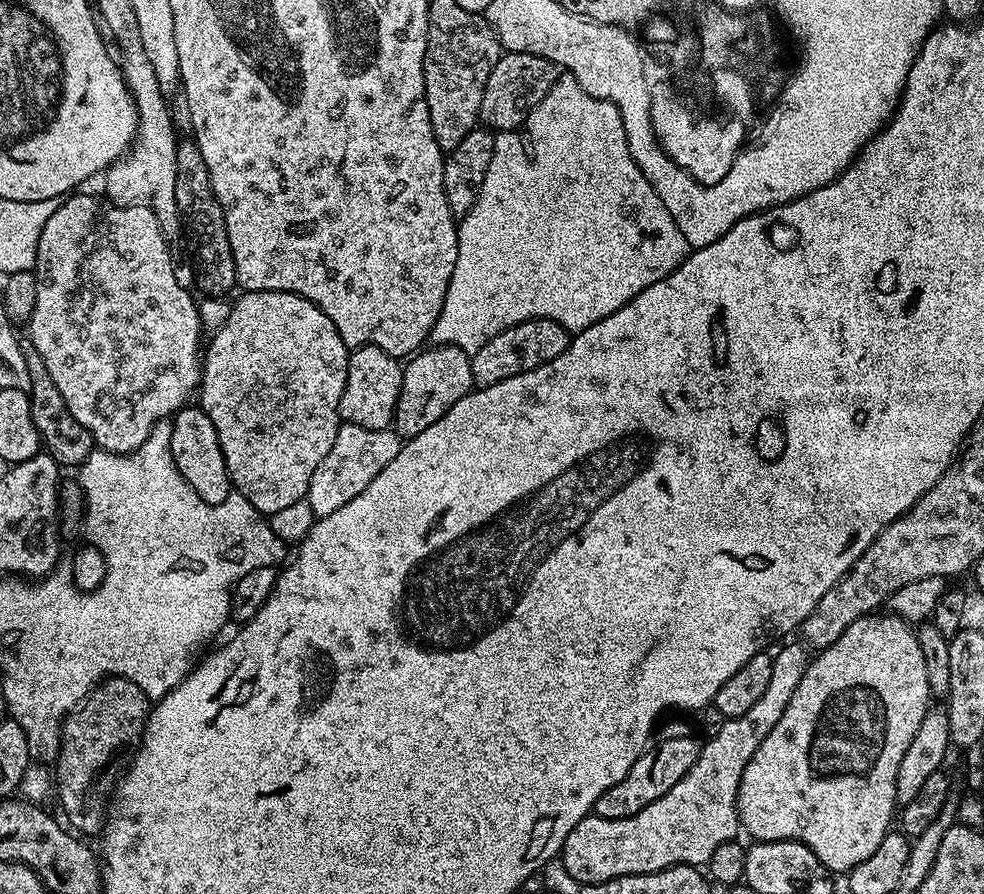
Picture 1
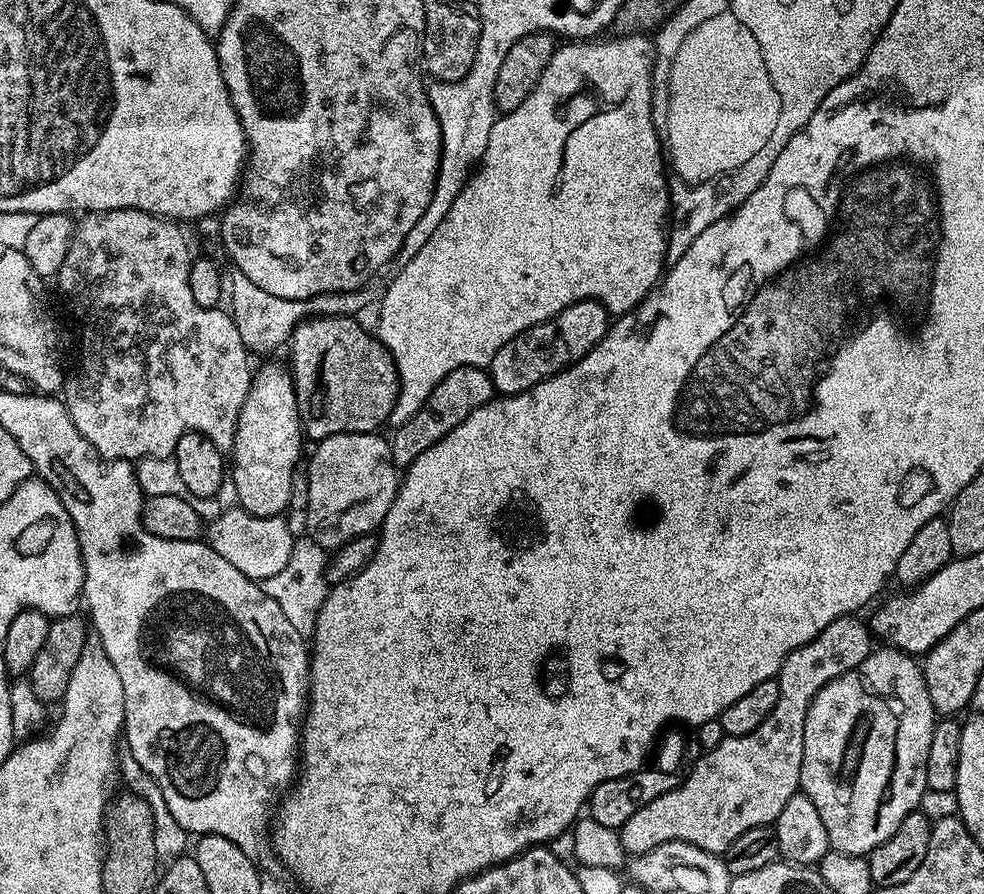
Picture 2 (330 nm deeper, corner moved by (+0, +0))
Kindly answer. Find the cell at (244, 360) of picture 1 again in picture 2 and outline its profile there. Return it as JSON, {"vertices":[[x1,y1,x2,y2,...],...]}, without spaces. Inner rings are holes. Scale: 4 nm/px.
{"vertices":[[264,364,261,368,259,365,238,414,236,437,230,453,230,484,236,487,235,503,258,518,287,513,290,482,298,470,300,443,305,440,289,365]]}

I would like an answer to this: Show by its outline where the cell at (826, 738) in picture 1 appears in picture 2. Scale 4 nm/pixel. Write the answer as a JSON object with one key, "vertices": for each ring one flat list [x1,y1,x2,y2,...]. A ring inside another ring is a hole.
{"vertices":[[891,646,877,647,868,657,854,670,834,678,826,686,818,690,818,694,810,702,806,714,806,738,802,742,802,774,800,775,800,792,818,809,818,815,826,826,829,845,835,851,842,854,854,854,855,856,867,857,868,853,874,851,906,818,906,814,917,811,920,807,920,799,924,789,928,787,926,782,926,758,930,754,930,742,936,729,938,714,930,702,930,690,926,690,923,667,918,663,915,655,900,651,899,648]]}

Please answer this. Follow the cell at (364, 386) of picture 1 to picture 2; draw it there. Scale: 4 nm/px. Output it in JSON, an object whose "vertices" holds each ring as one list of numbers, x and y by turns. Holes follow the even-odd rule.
{"vertices":[[313,316,311,320,303,320,298,327,290,333,290,349,292,348,292,360,290,359,290,371,292,381,296,387,296,401,298,402,298,414,300,415,301,429,309,441,319,442,330,438,334,434,346,434,347,432,376,432,385,423,391,421,392,411,396,405,396,399,400,397,400,373,398,366,392,361,392,353,384,347,383,340,377,338,371,331,368,332,359,324,359,319,350,316]]}

